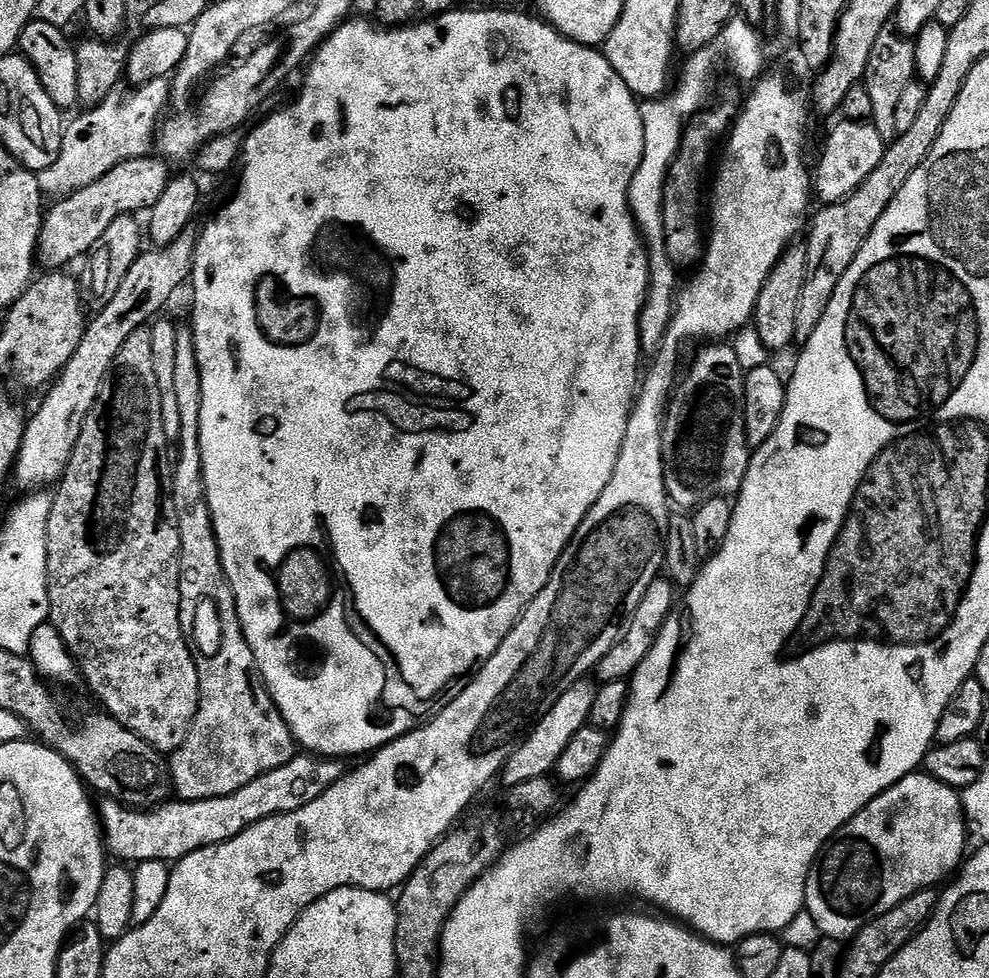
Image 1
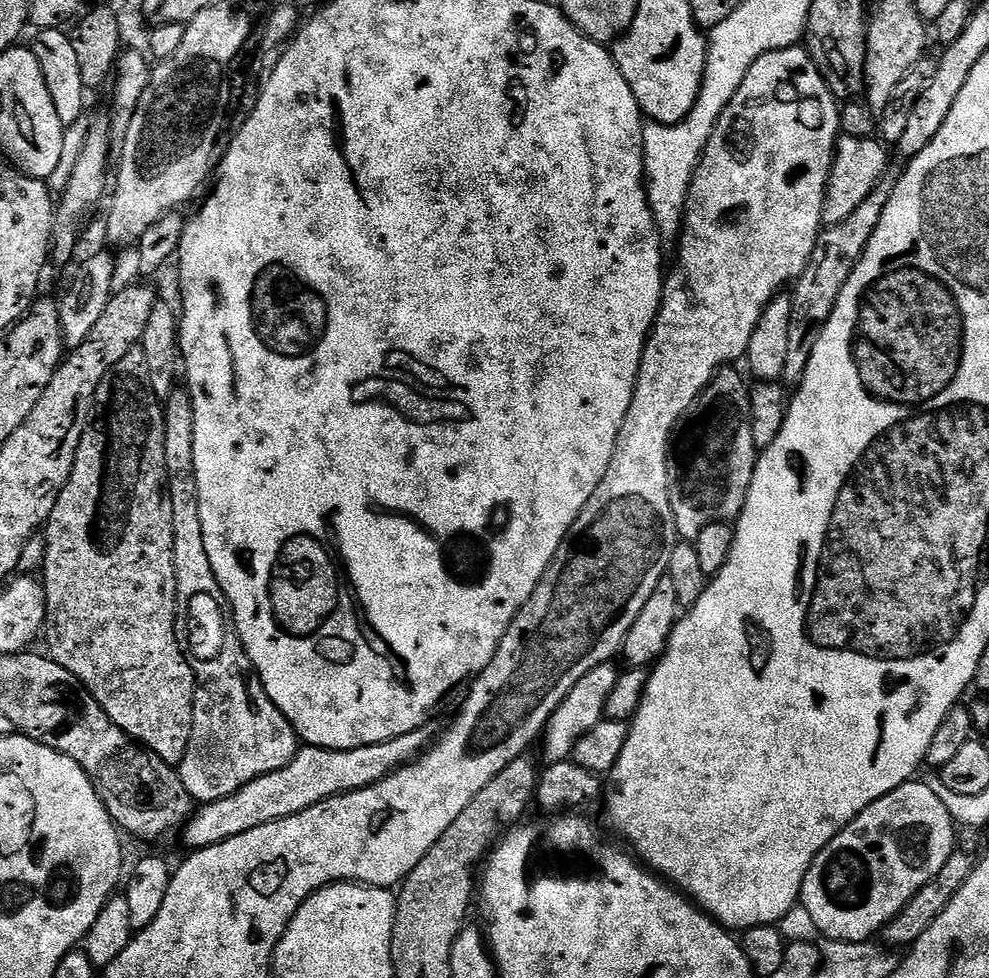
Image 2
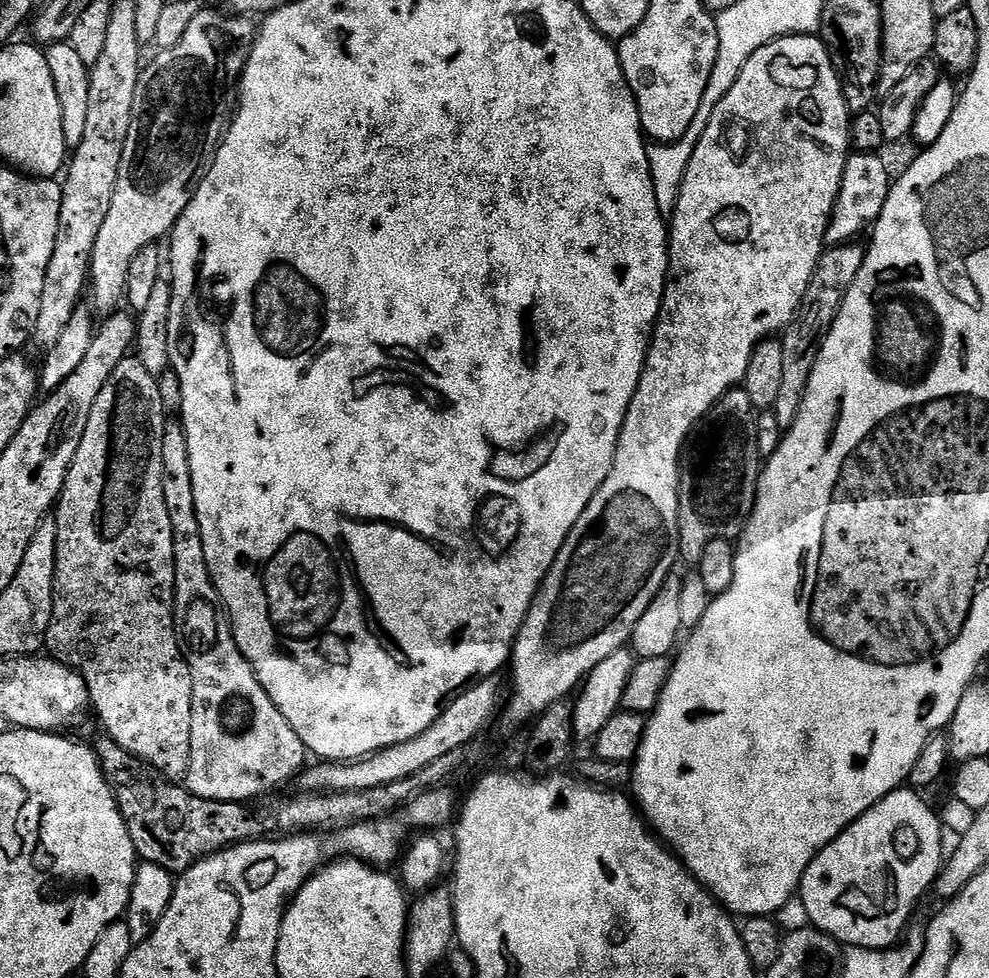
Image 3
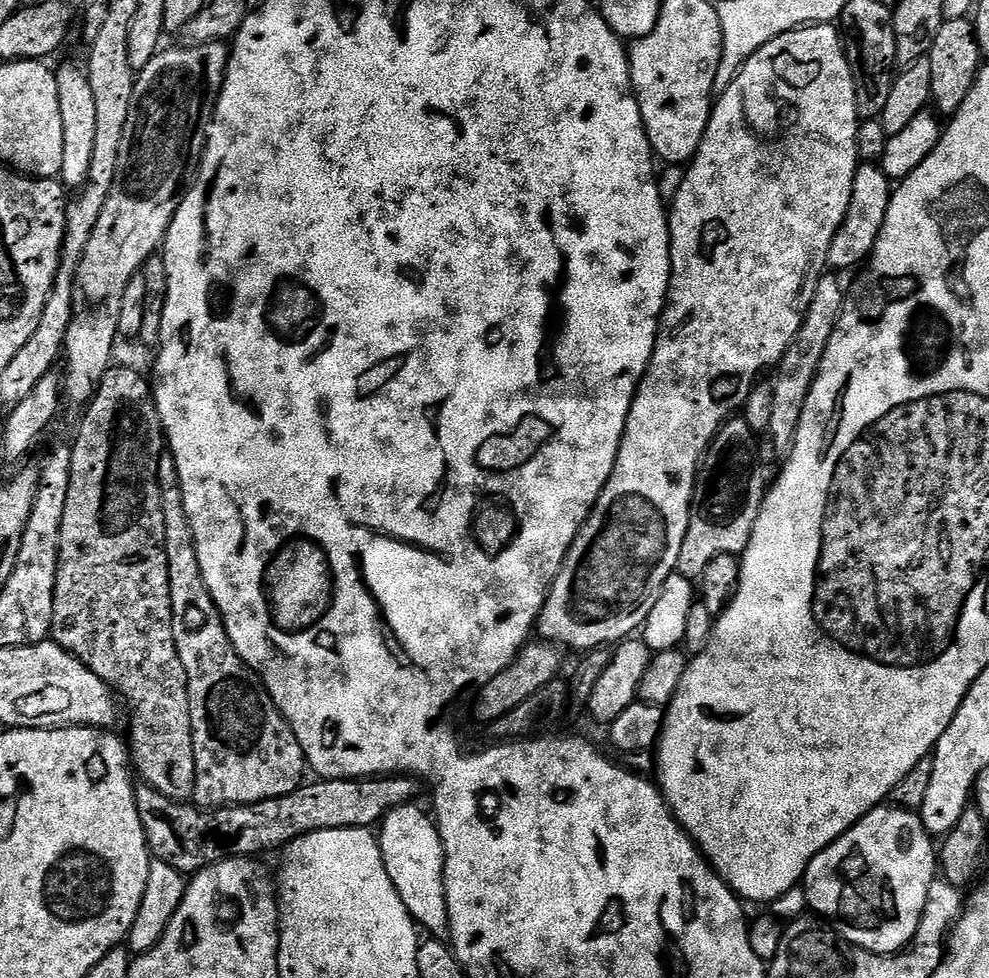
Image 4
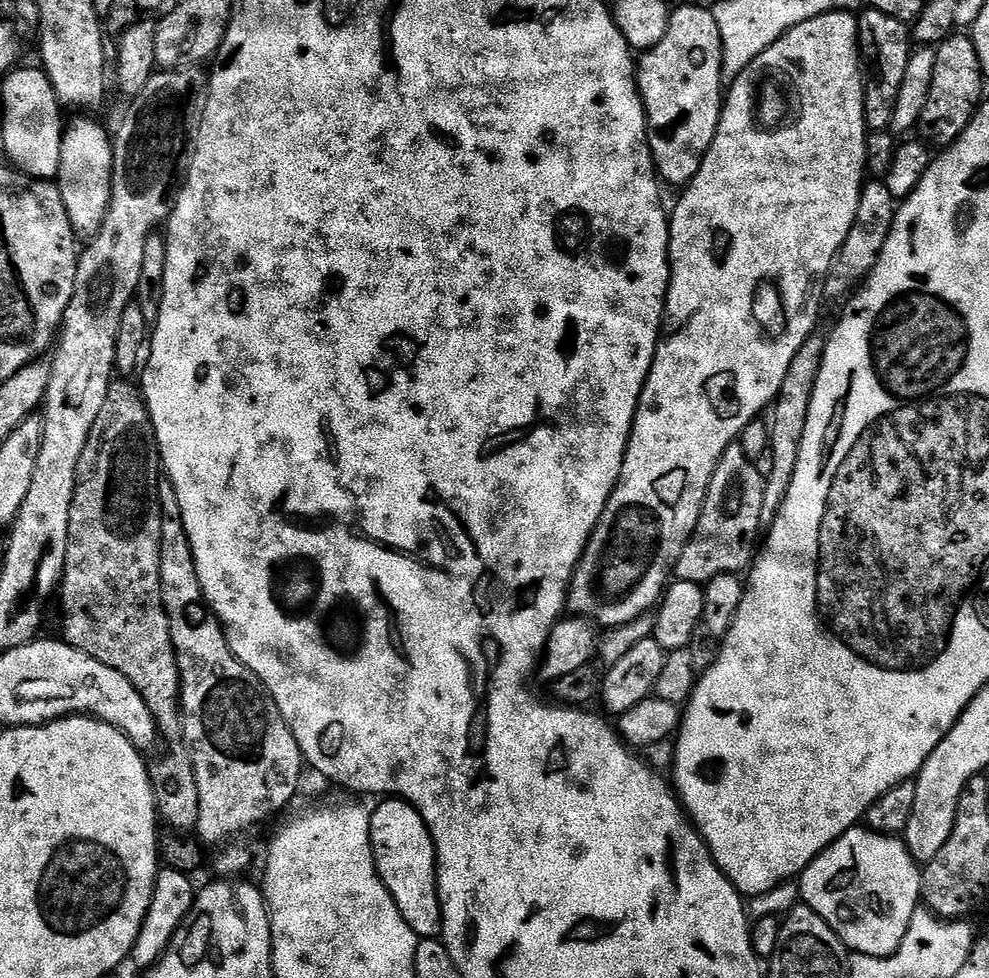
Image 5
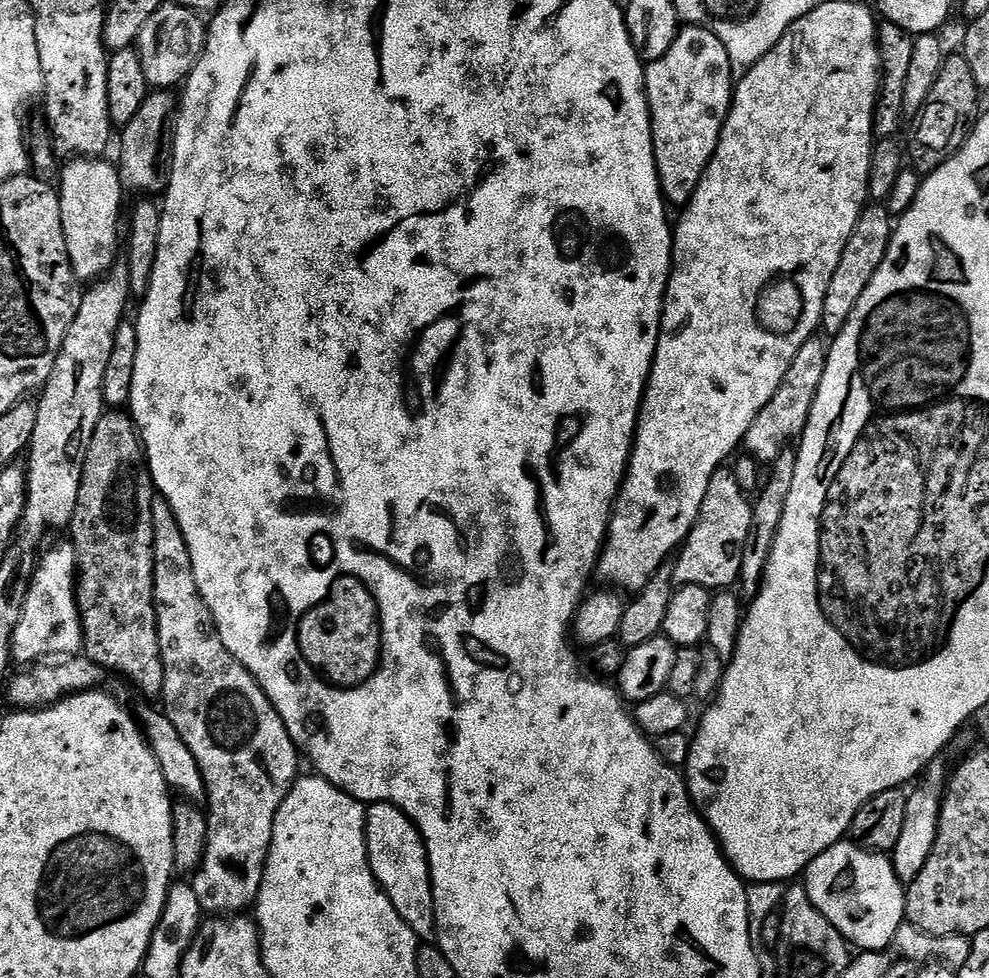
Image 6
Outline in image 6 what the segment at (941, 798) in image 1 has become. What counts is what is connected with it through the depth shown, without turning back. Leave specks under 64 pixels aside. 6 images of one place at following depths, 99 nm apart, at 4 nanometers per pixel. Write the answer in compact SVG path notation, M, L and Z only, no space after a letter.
M851 842L830 846L802 876L810 902L837 928L853 949L884 952L893 947L898 930L906 922L904 893L906 886L894 874L891 859L883 852L867 852Z

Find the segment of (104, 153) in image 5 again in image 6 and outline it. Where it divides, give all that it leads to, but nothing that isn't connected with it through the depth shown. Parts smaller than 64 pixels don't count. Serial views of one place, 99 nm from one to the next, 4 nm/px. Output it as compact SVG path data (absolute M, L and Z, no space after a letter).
M72 158L65 164L68 165L65 168L63 165L58 172L58 191L62 206L62 234L66 234L66 254L70 254L70 266L77 280L95 282L112 271L117 261L116 247L122 244L120 207L124 204L126 189L120 180L119 167L113 161L111 164L108 158Z

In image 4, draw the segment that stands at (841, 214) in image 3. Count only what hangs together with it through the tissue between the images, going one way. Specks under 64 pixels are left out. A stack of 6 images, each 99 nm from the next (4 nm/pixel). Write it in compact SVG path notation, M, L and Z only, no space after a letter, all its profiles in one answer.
M861 163L860 167L856 169L854 174L854 190L850 194L850 210L846 210L846 218L842 222L838 234L834 234L834 242L830 242L830 250L828 251L829 269L840 270L836 268L856 267L856 269L859 269L871 257L878 242L878 234L882 234L882 226L886 222L886 214L890 210L893 191L893 181L889 180L888 175L881 170L879 164Z

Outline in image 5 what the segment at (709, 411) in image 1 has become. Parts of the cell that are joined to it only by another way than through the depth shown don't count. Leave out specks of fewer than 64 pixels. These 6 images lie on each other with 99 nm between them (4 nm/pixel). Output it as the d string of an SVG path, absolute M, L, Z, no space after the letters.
M739 442L729 446L710 478L698 526L678 558L675 579L703 586L718 574L743 573L753 563L756 535L762 532L763 493L764 477L758 474L755 460L746 458L746 450Z

